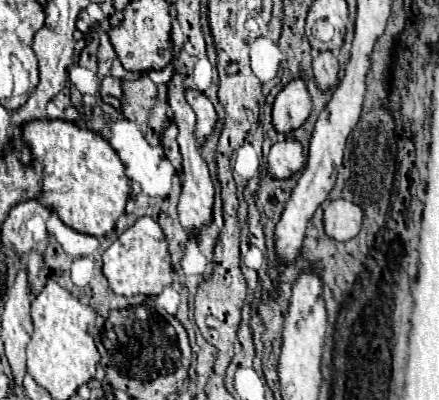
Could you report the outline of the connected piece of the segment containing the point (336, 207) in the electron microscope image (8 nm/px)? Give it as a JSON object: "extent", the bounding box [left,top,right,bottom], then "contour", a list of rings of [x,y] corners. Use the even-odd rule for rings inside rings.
{"extent":[324,200,362,242],"contour":[[[332,200],[324,208],[324,232],[328,238],[346,242],[358,236],[362,226],[360,206],[346,200]]]}

